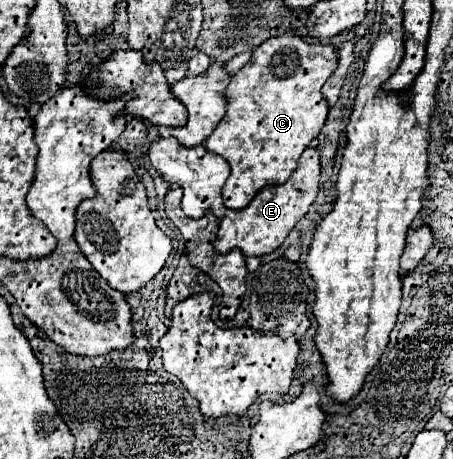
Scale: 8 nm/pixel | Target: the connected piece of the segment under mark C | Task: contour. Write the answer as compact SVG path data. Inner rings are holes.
M285 32L285 36L273 36L259 44L253 50L251 62L231 78L231 84L227 86L227 112L205 140L205 148L223 156L231 166L231 176L223 186L223 200L227 208L245 208L263 186L281 184L293 174L299 156L311 144L311 140L319 136L327 120L329 106L325 104L321 86L335 72L335 68L337 50L333 44L307 44L301 36Z

